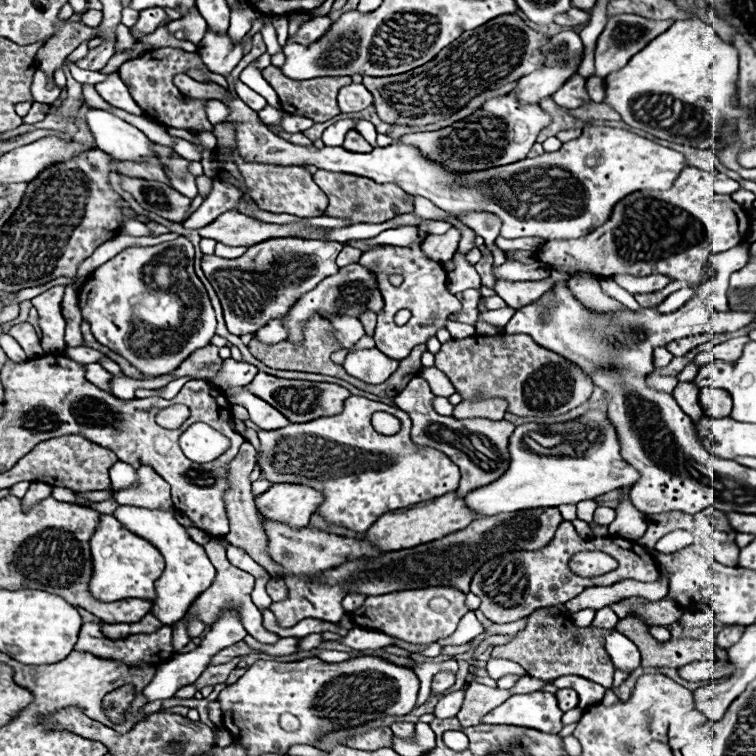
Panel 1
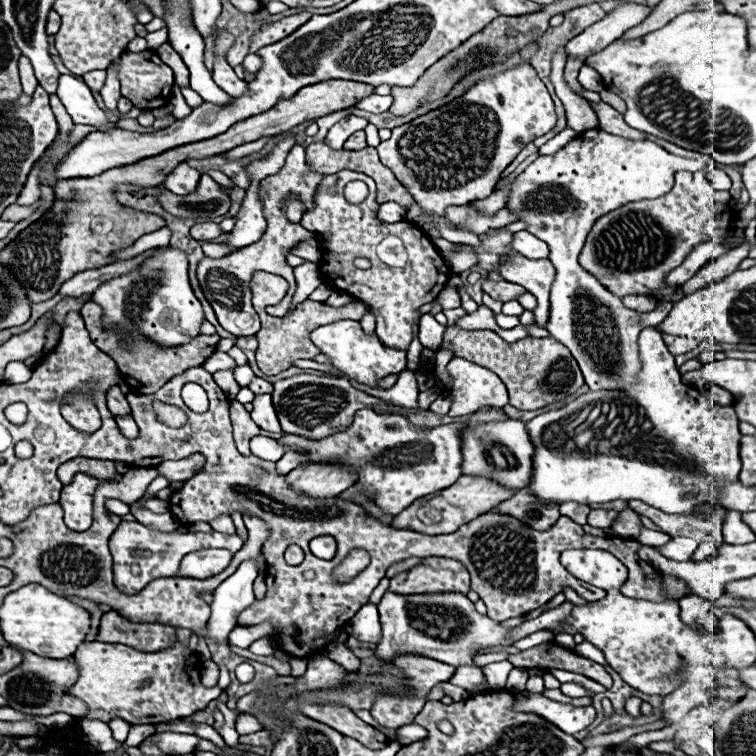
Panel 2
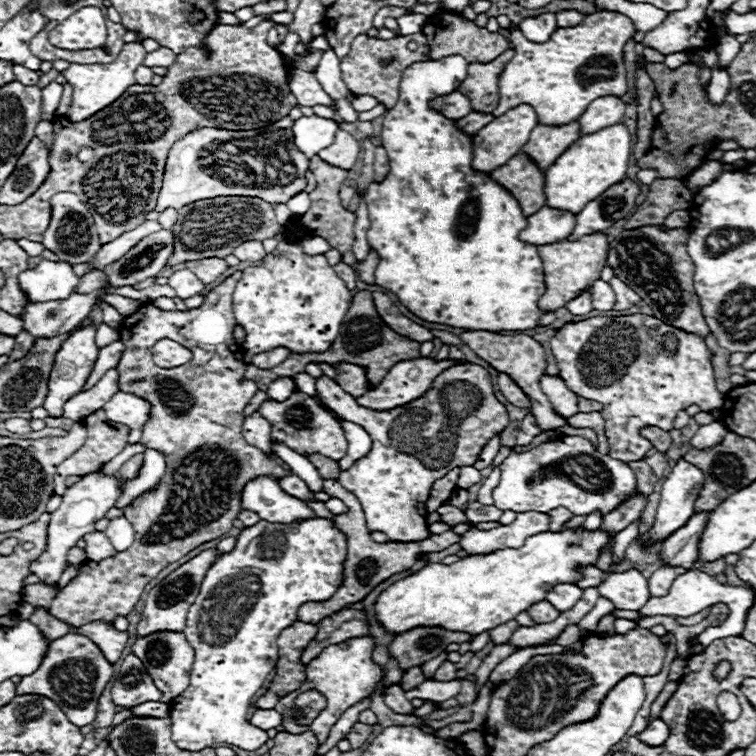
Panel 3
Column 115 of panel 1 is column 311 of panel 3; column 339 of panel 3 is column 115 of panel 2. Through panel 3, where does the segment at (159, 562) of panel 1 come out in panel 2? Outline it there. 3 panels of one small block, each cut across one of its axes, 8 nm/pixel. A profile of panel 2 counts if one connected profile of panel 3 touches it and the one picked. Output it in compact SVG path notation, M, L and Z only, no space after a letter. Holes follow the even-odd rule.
M122 520L120 526L114 530L114 534L108 540L110 554L112 554L112 568L114 568L114 586L124 594L138 594L148 582L156 578L168 578L174 576L180 564L180 558L192 550L204 550L204 548L224 548L236 554L244 542L240 536L226 536L220 532L160 532L144 526L138 520Z

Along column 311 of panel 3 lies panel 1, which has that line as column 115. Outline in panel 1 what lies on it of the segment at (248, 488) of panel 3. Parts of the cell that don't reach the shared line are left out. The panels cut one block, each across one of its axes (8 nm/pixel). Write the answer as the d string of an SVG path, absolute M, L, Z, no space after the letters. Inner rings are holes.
M118 506L114 510L114 516L122 522L122 526L126 526L130 532L146 538L148 542L152 542L162 556L166 558L166 570L164 574L156 580L156 602L152 606L152 614L162 622L162 624L174 624L180 618L184 618L184 614L188 612L188 608L192 606L192 602L200 596L200 592L208 590L214 582L216 576L216 568L212 566L212 562L208 560L204 548L200 544L196 544L186 528L182 524L176 522L172 512L164 512L164 510L146 510L146 508L138 508L138 506Z

